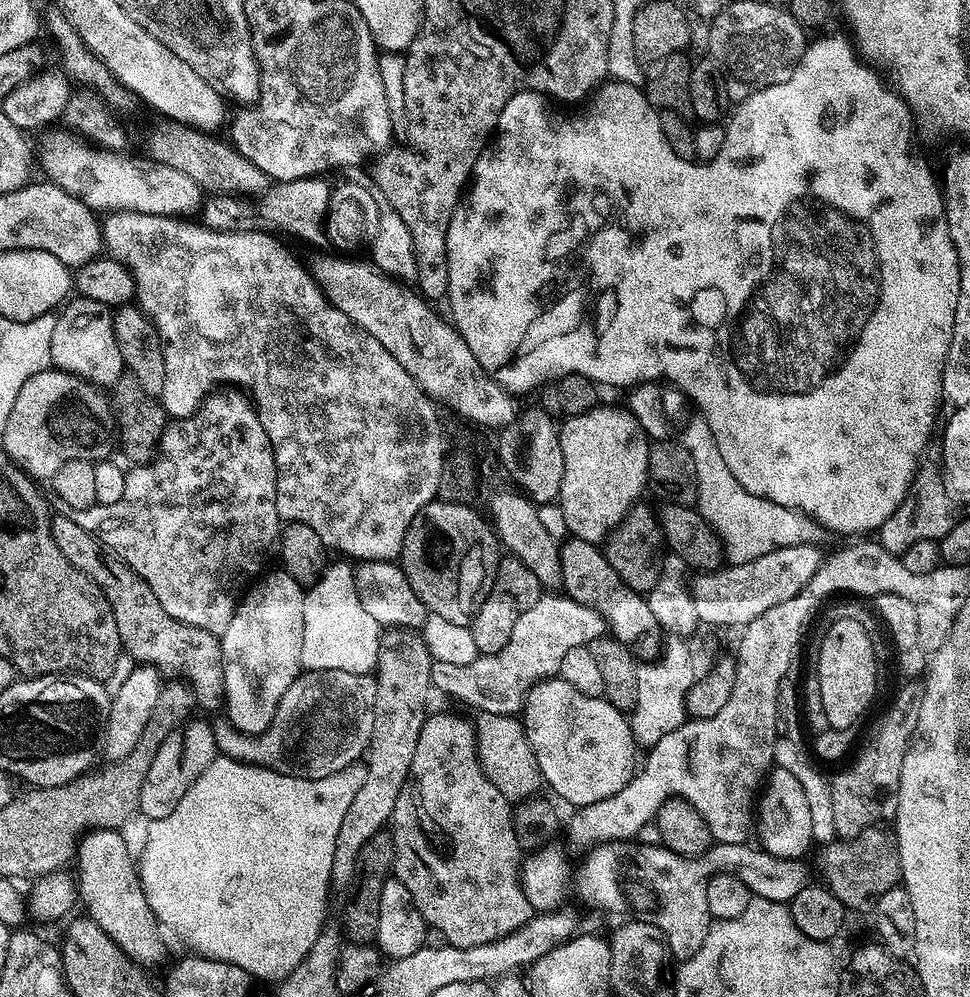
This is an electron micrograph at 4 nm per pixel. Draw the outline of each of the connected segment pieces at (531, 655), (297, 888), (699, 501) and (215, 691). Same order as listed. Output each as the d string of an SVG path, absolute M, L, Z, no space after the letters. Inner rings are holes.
M541 594L538 602L518 618L514 630L510 633L510 642L498 650L496 656L480 656L473 665L453 666L450 662L438 662L433 660L430 678L435 691L441 696L453 696L462 703L477 704L480 710L495 710L500 714L516 714L524 707L524 699L529 689L540 680L555 677L562 666L562 658L566 658L569 650L583 648L591 640L597 640L599 636L605 635L606 621L604 614L599 613L590 606L582 606L582 602L574 602L566 594L560 596L548 596Z
M217 755L216 759L210 762L210 766L206 766L205 772L190 786L190 790L186 790L174 814L161 820L153 820L147 825L148 837L144 840L144 853L138 856L138 871L144 894L159 923L165 929L173 928L192 947L189 949L193 953L208 956L212 960L230 962L246 970L248 975L257 981L285 980L306 958L307 952L326 928L324 915L328 912L328 888L333 887L332 867L339 826L342 825L342 818L345 817L355 792L361 789L363 782L363 775L350 775L352 774L345 771L334 774L328 780L319 779L313 784L299 784L299 782L290 782L285 775L265 774L262 770L258 770L256 765L244 763L231 755Z
M699 414L693 416L693 420L684 428L682 443L686 450L690 450L690 458L694 458L694 470L698 474L695 507L724 544L724 554L729 565L754 562L754 558L762 558L762 554L770 554L786 546L823 545L826 530L818 521L794 508L763 500L742 487L734 474L730 474L720 447L716 444L716 436L704 417Z
M63 515L51 517L50 527L54 542L58 546L58 550L62 550L64 557L79 572L90 577L100 587L102 594L106 594L106 602L110 602L110 610L114 610L114 622L118 622L118 634L123 651L127 655L129 652L136 662L159 668L165 677L185 678L190 681L190 687L196 693L196 699L201 705L205 704L208 708L217 707L219 709L224 703L224 663L217 633L198 630L189 624L183 624L170 618L170 614L166 614L166 610L162 610L162 602L158 602L158 598L154 598L154 590L150 590L150 586L146 586L144 579L134 569L129 568L124 561L116 559L115 556L105 551L100 541L86 530L82 530L82 526L78 526L78 522L71 515Z

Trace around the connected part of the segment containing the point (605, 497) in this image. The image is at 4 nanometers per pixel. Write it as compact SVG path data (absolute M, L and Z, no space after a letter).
M592 408L572 416L558 431L563 471L558 505L564 524L577 540L599 545L624 520L624 515L646 492L650 441L629 411Z

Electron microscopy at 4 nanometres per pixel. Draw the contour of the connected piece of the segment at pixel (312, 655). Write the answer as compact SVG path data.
M329 563L324 571L316 577L315 584L305 591L300 666L301 669L307 670L309 673L330 670L371 673L377 667L382 625L374 622L374 618L370 618L369 612L366 611L366 606L362 606L356 589L356 573L353 565L351 563L348 564Z

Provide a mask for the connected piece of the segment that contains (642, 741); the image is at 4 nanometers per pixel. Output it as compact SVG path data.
M672 646L660 658L637 665L635 706L628 719L635 741L641 747L652 747L666 734L684 724L688 716L685 698L694 682L704 676L704 670L712 664L713 659L713 653L702 648L694 650L690 646Z

